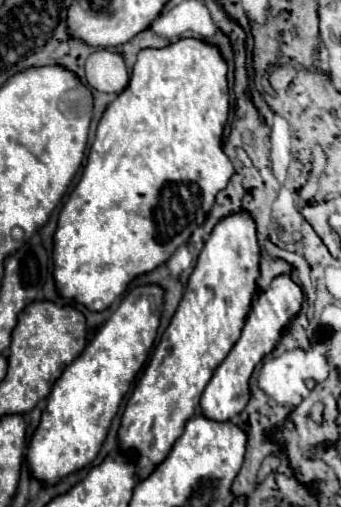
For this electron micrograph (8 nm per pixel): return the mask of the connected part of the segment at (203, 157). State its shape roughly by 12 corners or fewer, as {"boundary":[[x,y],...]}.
{"boundary":[[141,50],[53,236],[109,308],[233,176],[227,64]]}

